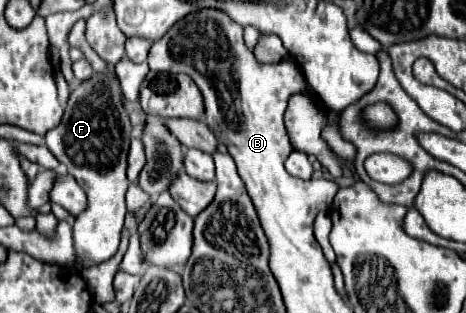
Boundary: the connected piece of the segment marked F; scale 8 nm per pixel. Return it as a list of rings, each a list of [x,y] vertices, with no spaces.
[[[108,65],[106,73],[94,73],[70,93],[58,127],[46,133],[48,149],[60,163],[66,165],[68,173],[80,183],[80,187],[88,195],[86,209],[74,221],[76,253],[88,265],[108,261],[118,251],[126,215],[124,195],[130,183],[126,177],[130,139],[132,123],[128,111],[124,109],[122,89],[112,65]]]

